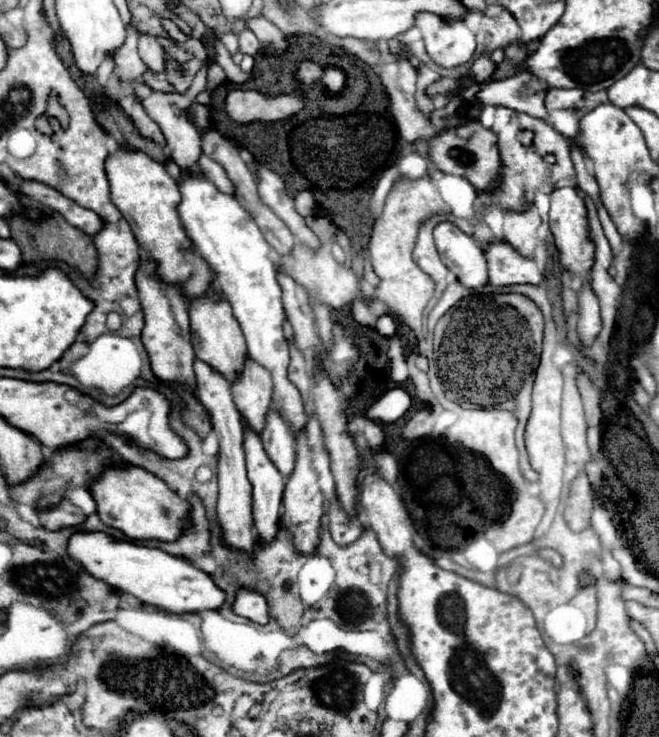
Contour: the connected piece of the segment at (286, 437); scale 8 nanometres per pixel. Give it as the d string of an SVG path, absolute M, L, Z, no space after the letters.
M271 407L265 415L265 427L259 433L263 447L275 467L287 477L291 475L291 467L295 465L295 435L289 423L281 417L281 413Z

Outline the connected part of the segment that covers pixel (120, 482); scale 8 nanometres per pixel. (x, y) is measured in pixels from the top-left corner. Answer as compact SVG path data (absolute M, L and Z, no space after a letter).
M131 465L125 469L103 471L103 479L97 479L91 485L91 495L97 501L101 521L113 529L119 529L133 541L175 541L183 535L187 525L191 525L191 505L169 489L163 479L143 467Z

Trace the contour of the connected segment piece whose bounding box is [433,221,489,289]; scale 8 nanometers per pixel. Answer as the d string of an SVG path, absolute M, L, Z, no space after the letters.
M443 221L433 229L435 245L441 261L453 271L453 275L469 289L483 287L487 279L487 261L483 259L483 249L475 239L463 233L457 225Z

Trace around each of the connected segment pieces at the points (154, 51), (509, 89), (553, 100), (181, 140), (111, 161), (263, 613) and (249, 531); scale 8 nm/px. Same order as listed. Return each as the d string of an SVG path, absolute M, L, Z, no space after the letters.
M141 35L139 37L139 55L143 59L143 63L153 71L153 73L165 73L165 51L163 47L157 43L155 37L149 35Z
M521 71L507 79L483 83L475 99L481 105L509 107L533 117L547 119L547 111L543 107L543 95L545 95L545 83L539 83L535 75Z
M551 87L547 89L547 95L545 95L545 107L549 111L551 109L571 109L581 97L583 97L583 91L579 87L573 87L573 89Z
M209 57L205 59L203 67L195 73L195 79L193 79L189 91L183 93L183 95L181 95L181 93L161 93L161 91L151 91L147 97L141 99L141 105L143 105L145 113L159 125L159 129L161 129L165 141L169 141L169 145L165 147L165 151L169 153L169 157L171 157L181 169L185 169L185 167L189 167L189 169L199 169L199 167L197 167L197 159L199 159L199 155L201 155L199 133L197 133L195 125L187 119L185 109L187 109L187 107L195 101L195 97L205 89L205 85L207 85L207 69L209 69Z
M119 147L117 153L111 153L105 159L105 173L111 185L111 201L131 225L141 253L147 255L147 251L151 251L151 255L163 263L163 275L167 275L167 279L171 279L171 283L177 287L179 279L187 279L187 275L195 271L195 279L191 279L191 295L199 295L199 291L203 291L203 283L207 283L207 279L215 279L215 275L211 275L211 267L207 267L207 263L203 263L197 253L191 255L191 259L183 259L183 251L179 251L183 243L191 241L185 235L185 229L175 211L175 203L179 203L179 189L175 179L147 153L129 147Z
M241 589L237 593L237 599L233 603L233 611L241 617L251 619L253 623L265 625L269 621L269 613L267 613L267 601L263 595L255 593L255 591L247 591Z
M195 359L193 371L195 371L195 379L197 379L195 393L197 393L199 401L207 407L213 429L219 437L217 513L219 513L219 523L221 523L223 535L225 535L225 543L233 549L251 551L259 543L259 537L253 533L253 523L251 523L251 483L247 479L247 469L245 469L245 459L243 459L243 427L239 427L239 411L231 397L231 383L201 359Z

